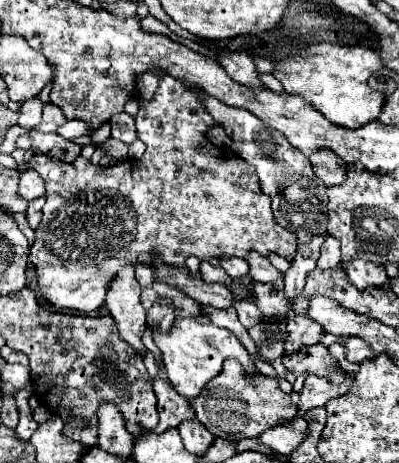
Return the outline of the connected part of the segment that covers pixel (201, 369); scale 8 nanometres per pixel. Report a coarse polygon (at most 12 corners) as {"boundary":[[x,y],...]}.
{"boundary":[[175,320],[153,334],[173,388],[187,400],[221,372],[227,356],[259,372],[229,330]]}

